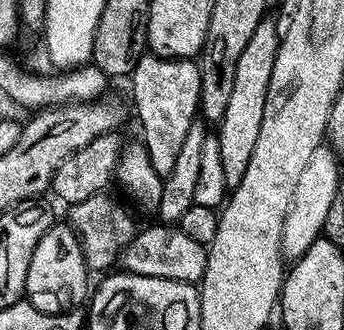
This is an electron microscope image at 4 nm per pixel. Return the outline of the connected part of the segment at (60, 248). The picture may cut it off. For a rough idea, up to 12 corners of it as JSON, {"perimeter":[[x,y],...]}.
{"perimeter":[[52,224],[29,259],[26,300],[78,310],[89,270],[70,224]]}

